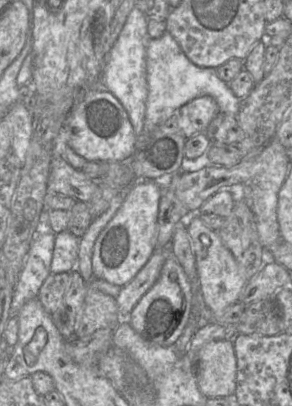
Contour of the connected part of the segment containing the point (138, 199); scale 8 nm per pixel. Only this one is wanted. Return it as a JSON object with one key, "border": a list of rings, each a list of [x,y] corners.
{"border":[[[154,180],[140,181],[131,187],[123,203],[95,241],[92,254],[94,278],[124,286],[146,264],[156,249],[160,198],[161,186]]]}

